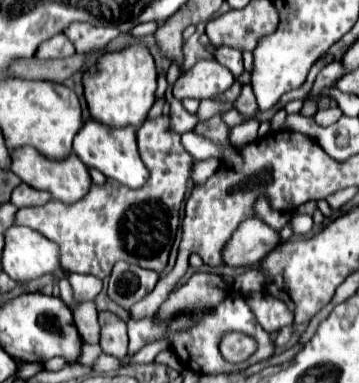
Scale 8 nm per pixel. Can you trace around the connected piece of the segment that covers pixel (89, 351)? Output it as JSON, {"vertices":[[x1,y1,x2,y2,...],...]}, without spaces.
{"vertices":[[84,345,84,349,80,351,80,361,76,361,78,365,92,365,94,359,100,355,100,345]]}

